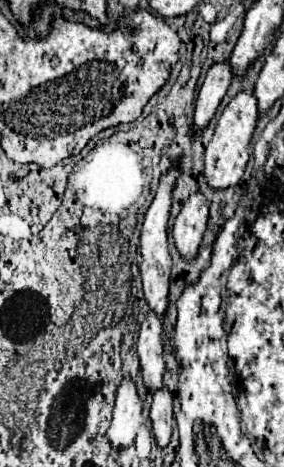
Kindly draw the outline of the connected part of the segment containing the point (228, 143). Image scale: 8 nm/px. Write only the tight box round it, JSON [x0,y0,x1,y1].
[205,91,257,191]

